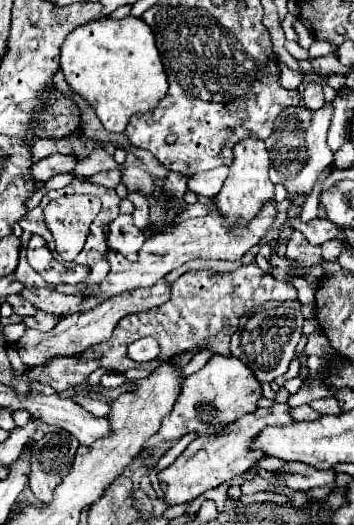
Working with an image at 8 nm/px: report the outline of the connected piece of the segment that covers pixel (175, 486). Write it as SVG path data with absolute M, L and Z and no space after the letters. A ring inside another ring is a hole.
M274 403L270 409L256 409L254 413L248 413L240 417L238 421L226 425L220 433L210 437L198 437L192 441L186 451L164 471L158 473L158 481L166 485L164 489L164 503L166 507L190 503L192 499L200 497L208 489L218 487L220 483L226 483L242 473L246 473L250 467L254 467L264 455L262 451L250 451L250 441L268 425L286 425L292 423L290 407L286 403Z

